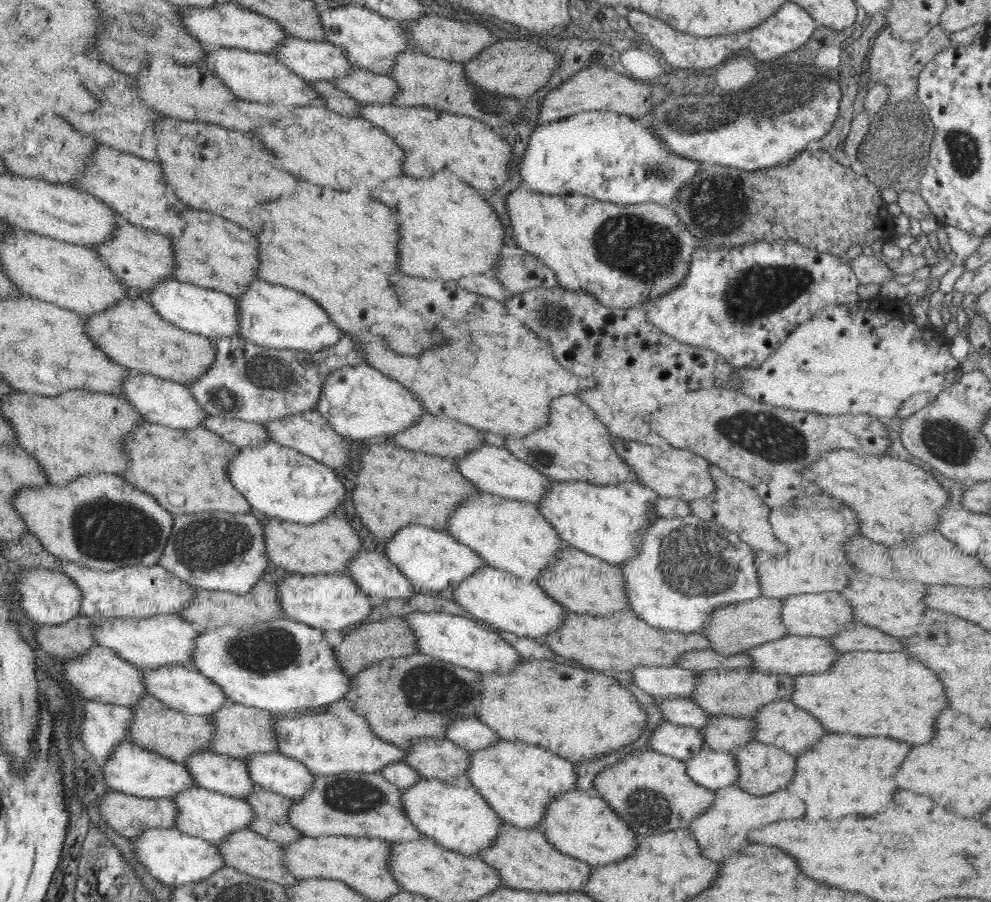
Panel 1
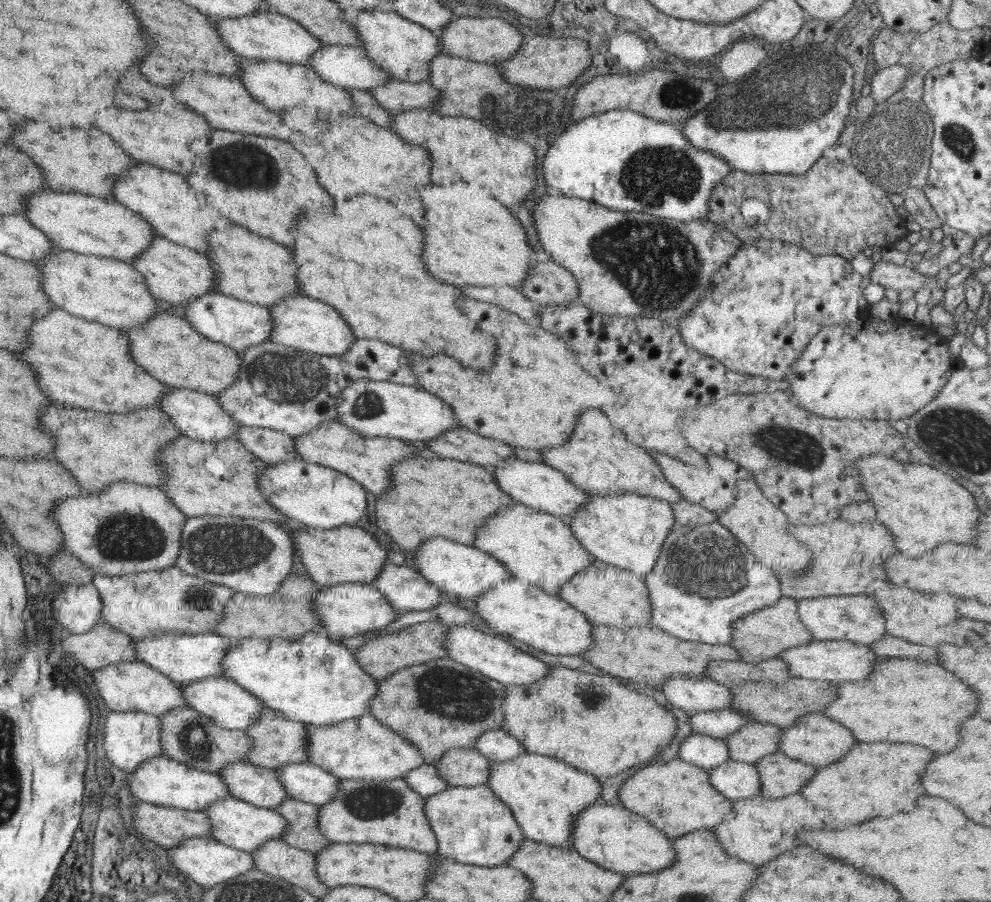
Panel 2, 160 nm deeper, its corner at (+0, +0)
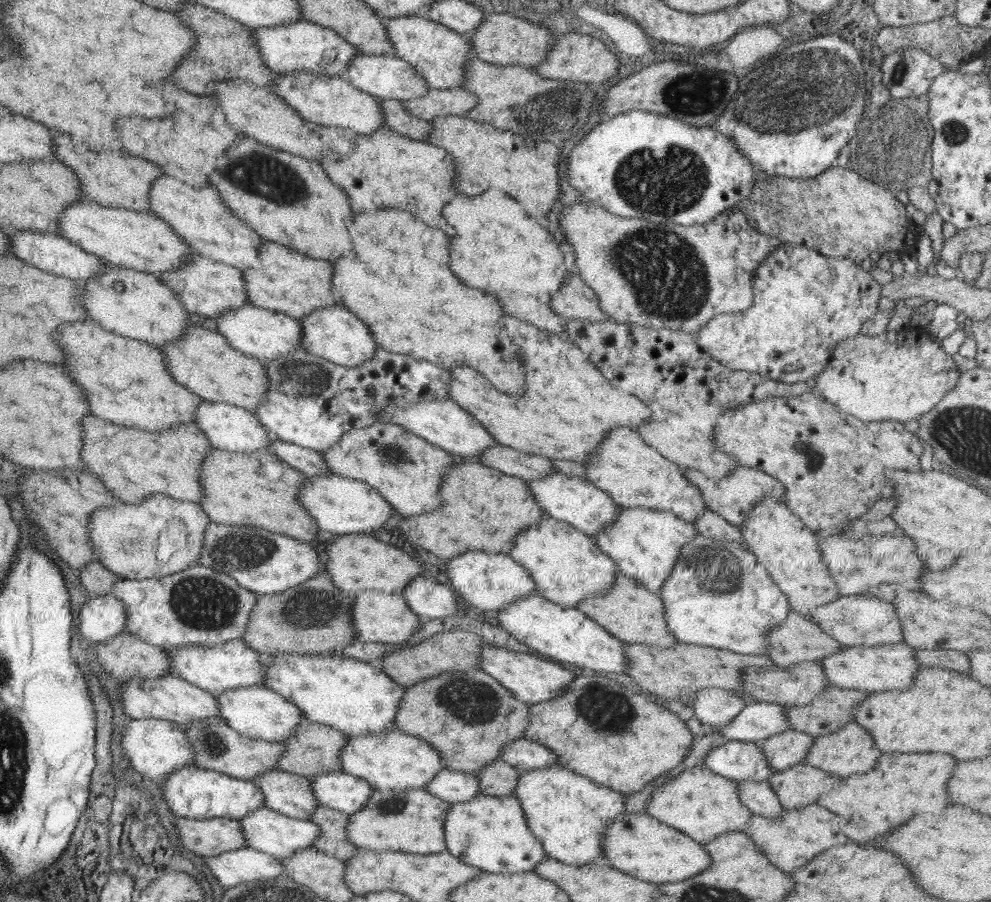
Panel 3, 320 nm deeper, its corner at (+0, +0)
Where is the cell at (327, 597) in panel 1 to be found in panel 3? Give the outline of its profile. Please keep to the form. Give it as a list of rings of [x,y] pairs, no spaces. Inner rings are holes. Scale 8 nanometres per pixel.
[[[380,590],[360,591],[353,594],[352,616],[356,639],[366,643],[389,643],[393,646],[403,646],[411,636],[418,633],[423,623],[423,618],[408,607],[404,596],[382,593]]]

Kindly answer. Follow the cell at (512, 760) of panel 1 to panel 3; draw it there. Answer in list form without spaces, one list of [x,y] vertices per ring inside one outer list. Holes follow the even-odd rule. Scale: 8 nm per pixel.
[[[560,764],[522,772],[514,796],[520,801],[529,829],[540,840],[547,856],[570,866],[604,862],[605,855],[602,845],[605,839],[605,830],[617,816],[626,810],[625,794],[616,792],[608,786],[596,784],[595,781],[580,776]]]

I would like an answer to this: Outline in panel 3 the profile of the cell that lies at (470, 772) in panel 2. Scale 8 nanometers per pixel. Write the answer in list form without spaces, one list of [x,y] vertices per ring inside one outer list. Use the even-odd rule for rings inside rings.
[[[502,760],[491,762],[474,774],[479,778],[481,792],[488,796],[514,796],[521,775]]]

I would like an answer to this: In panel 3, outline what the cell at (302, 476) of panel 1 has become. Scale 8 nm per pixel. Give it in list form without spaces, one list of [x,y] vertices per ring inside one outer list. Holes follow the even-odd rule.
[[[335,473],[308,476],[308,481],[301,486],[297,498],[327,536],[352,533],[374,534],[375,530],[382,532],[388,528],[386,525],[394,516],[395,510],[395,507],[368,483],[344,478]]]

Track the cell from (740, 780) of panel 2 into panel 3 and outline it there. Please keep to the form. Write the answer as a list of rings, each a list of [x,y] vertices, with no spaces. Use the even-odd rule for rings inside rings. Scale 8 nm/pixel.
[[[741,780],[736,781],[736,784],[739,786],[737,789],[741,803],[747,806],[753,814],[772,820],[781,818],[784,807],[780,804],[768,780]]]

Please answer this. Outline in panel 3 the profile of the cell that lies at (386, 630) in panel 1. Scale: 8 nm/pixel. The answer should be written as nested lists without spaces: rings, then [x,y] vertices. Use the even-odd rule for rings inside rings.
[[[460,627],[448,628],[440,634],[436,634],[416,646],[399,646],[397,651],[386,655],[384,659],[377,661],[379,668],[391,675],[397,683],[403,687],[414,686],[429,676],[435,676],[447,670],[474,670],[481,669],[479,658],[483,650],[483,640],[471,629],[463,630]]]

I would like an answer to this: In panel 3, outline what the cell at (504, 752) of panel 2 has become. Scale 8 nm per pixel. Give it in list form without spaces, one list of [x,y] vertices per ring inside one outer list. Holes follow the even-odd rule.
[[[524,737],[505,744],[499,758],[511,764],[519,773],[558,764],[556,754],[549,748]]]

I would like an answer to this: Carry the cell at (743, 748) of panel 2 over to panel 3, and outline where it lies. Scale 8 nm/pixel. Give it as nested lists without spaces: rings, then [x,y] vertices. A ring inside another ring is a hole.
[[[789,728],[780,734],[760,740],[768,766],[775,771],[804,763],[814,744],[812,735]]]

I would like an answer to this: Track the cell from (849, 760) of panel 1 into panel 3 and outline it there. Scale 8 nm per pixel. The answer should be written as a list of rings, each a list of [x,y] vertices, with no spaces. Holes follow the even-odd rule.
[[[882,751],[879,760],[867,773],[842,778],[834,790],[821,794],[817,804],[837,815],[852,816],[872,834],[872,838],[892,832],[920,812],[940,814],[948,806],[946,786],[956,766],[952,756]]]

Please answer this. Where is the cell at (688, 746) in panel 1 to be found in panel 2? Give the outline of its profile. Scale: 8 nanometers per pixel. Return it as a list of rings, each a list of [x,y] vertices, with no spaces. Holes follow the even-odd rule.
[[[692,733],[680,745],[680,758],[684,762],[704,767],[716,768],[731,758],[727,742],[705,734]]]

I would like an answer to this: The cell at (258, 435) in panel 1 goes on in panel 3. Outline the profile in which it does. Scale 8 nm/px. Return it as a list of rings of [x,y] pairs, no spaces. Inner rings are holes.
[[[274,436],[269,444],[270,454],[296,467],[307,476],[332,473],[324,455],[316,450],[286,442]]]

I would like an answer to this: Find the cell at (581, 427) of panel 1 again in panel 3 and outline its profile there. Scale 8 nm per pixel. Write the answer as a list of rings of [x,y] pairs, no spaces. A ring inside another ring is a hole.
[[[622,426],[608,432],[608,436],[599,444],[597,452],[591,454],[587,462],[582,462],[586,467],[587,478],[590,483],[608,493],[612,500],[622,506],[639,506],[650,510],[665,510],[674,513],[684,522],[693,523],[707,511],[707,504],[702,498],[696,485],[685,476],[683,468],[662,456],[656,448],[653,448],[646,439],[640,438],[635,429]]]

